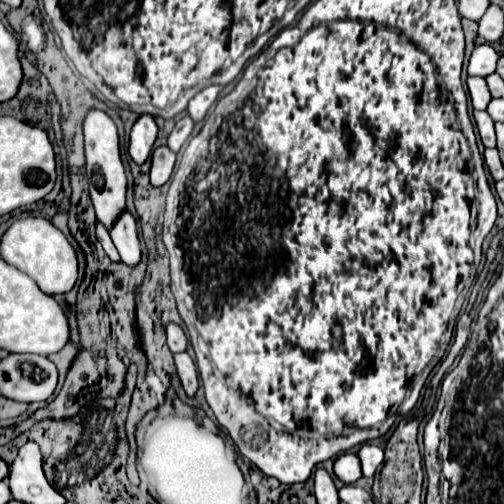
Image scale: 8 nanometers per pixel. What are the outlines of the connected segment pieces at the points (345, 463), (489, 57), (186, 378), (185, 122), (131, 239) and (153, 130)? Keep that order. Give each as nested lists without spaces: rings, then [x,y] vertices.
[[[345,452],[337,456],[333,464],[333,472],[343,484],[353,484],[355,480],[361,478],[361,464],[353,452]]]
[[[479,44],[473,48],[469,64],[467,64],[467,74],[469,76],[489,76],[495,72],[495,64],[497,64],[497,52],[487,44]]]
[[[187,352],[173,354],[173,360],[175,360],[177,376],[179,376],[179,380],[181,380],[183,390],[185,390],[189,396],[193,396],[193,394],[195,394],[195,390],[197,390],[197,384],[199,384],[195,362],[189,358],[189,354],[187,354]]]
[[[183,116],[183,118],[175,124],[175,128],[171,130],[171,134],[169,134],[169,138],[167,138],[169,150],[171,150],[171,152],[179,152],[181,146],[183,146],[183,144],[187,142],[187,138],[191,136],[191,132],[193,132],[193,120],[191,120],[189,116]]]
[[[121,212],[113,226],[109,228],[109,236],[121,256],[121,260],[129,266],[135,266],[141,260],[141,248],[137,238],[137,224],[131,212]]]
[[[141,114],[135,120],[129,134],[129,156],[133,158],[135,164],[143,164],[149,158],[155,138],[157,138],[157,124],[153,116]]]

